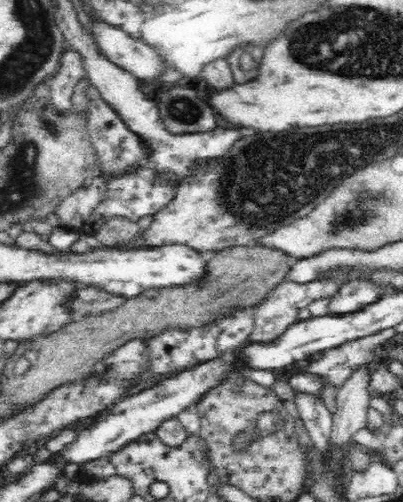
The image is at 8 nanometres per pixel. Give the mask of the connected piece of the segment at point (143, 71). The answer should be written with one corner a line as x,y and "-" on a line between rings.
92,21
92,35
109,60
145,82
153,82
163,73
163,65
159,63
157,53
147,43
129,36
127,32
112,24

